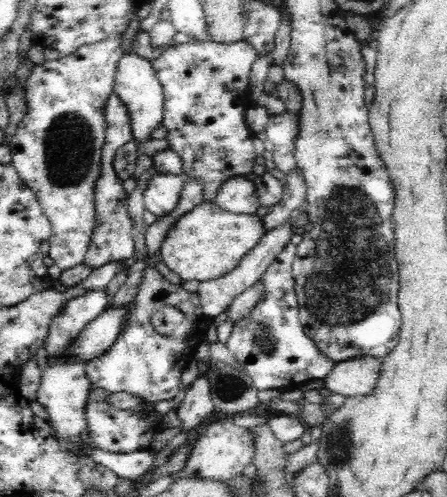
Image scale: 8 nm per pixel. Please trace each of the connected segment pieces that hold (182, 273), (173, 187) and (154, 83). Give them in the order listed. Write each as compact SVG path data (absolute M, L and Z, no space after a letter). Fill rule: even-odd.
M202 202L170 228L159 252L164 264L182 281L216 280L236 268L264 236L263 220L257 214L233 214L214 202Z
M177 174L152 176L144 192L145 210L157 218L172 214L178 207L185 178Z
M134 51L124 53L118 60L113 92L125 104L130 119L133 141L138 145L152 139L152 132L162 125L165 98L153 64Z

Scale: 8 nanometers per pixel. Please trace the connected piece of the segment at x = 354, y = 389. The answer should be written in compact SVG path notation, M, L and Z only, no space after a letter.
M354 356L335 363L324 379L326 393L346 397L370 394L378 382L382 362L374 356Z

